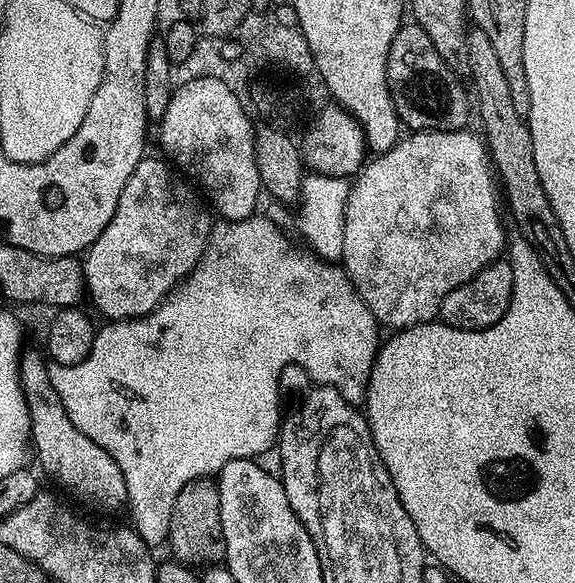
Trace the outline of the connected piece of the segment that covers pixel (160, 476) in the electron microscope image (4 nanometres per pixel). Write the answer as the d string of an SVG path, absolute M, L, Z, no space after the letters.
M253 214L244 220L229 220L227 222L220 222L211 229L208 236L208 242L204 248L204 252L197 261L195 268L181 280L173 290L161 300L152 312L147 316L137 316L136 319L124 319L119 322L108 322L104 325L105 328L95 333L92 338L92 349L89 350L88 356L82 358L82 362L77 364L57 364L51 369L50 379L52 382L52 389L58 394L60 405L66 410L66 414L70 418L70 422L74 422L74 426L78 430L82 430L82 434L86 434L86 438L90 438L90 442L94 442L98 446L102 446L102 450L106 450L106 454L110 454L110 458L114 458L114 462L118 464L118 470L122 470L122 478L126 482L126 490L128 491L128 498L126 501L126 508L132 511L131 523L134 525L137 534L143 538L145 544L149 549L156 550L159 544L163 545L168 538L168 531L170 530L170 514L174 510L174 498L178 498L178 490L182 490L182 486L186 486L192 480L199 480L201 478L211 477L213 474L219 473L220 468L230 460L247 460L249 458L259 457L259 452L264 452L268 447L275 445L278 440L278 433L282 427L280 421L280 371L283 370L287 364L297 364L300 368L305 368L308 372L316 372L315 383L320 386L327 386L329 388L339 388L342 398L353 406L363 405L365 398L368 397L368 379L370 378L370 370L372 369L373 357L368 356L368 352L364 348L375 349L381 343L382 333L381 325L376 323L374 314L368 309L366 304L362 302L362 298L356 292L352 281L348 279L348 273L344 271L339 263L329 262L327 259L321 258L315 251L307 250L308 252L288 252L288 244L280 237L280 232L268 220L263 220L260 214Z

